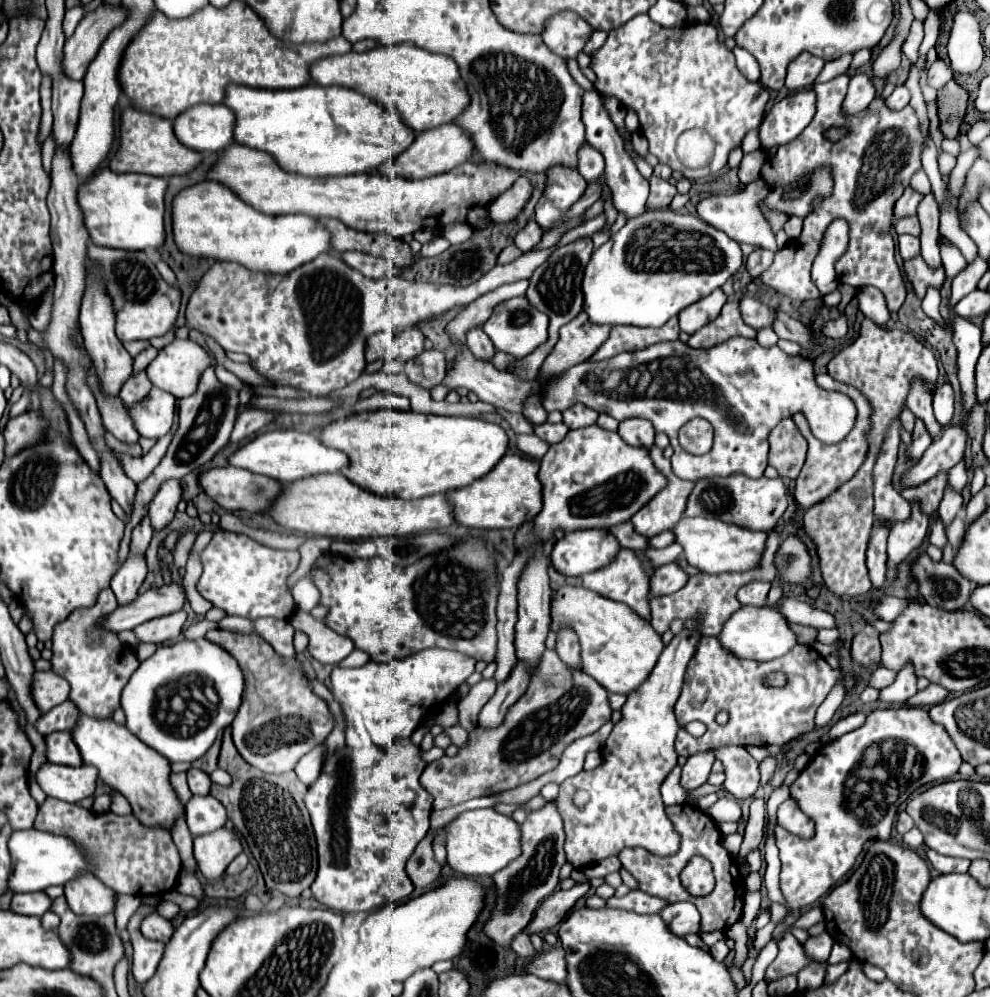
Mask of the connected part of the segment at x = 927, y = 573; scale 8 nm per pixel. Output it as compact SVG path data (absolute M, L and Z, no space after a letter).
M921 553L911 561L911 575L919 585L919 593L925 603L945 611L963 609L971 595L971 583L959 575L959 571L943 561L933 561L927 553Z

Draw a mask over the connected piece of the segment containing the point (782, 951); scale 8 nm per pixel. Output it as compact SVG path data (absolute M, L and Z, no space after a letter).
M789 933L779 941L779 955L765 971L765 981L775 981L791 973L799 973L805 965L809 965L811 959L805 955L803 945Z

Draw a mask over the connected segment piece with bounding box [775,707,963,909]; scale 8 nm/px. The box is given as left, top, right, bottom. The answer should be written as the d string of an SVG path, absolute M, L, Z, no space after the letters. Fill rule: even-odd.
M897 707L897 709L875 709L863 727L845 733L839 739L821 745L807 767L801 771L799 779L791 785L791 797L799 803L801 811L815 821L815 837L799 839L785 829L775 829L777 847L781 851L781 875L779 887L787 899L789 909L805 909L821 899L855 863L857 855L863 851L865 841L869 839L889 839L893 819L903 801L909 799L909 793L917 791L923 785L933 785L949 781L959 773L961 755L951 743L947 731L933 723L929 713L923 707ZM895 739L891 751L885 755L885 741Z

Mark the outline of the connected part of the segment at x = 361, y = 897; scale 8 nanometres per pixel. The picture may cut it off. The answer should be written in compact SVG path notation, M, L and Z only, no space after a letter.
M397 739L391 751L383 751L371 743L361 749L343 747L339 753L327 757L319 779L305 795L305 805L317 837L319 871L311 891L319 903L333 911L355 913L379 909L411 895L413 889L411 879L405 873L405 861L413 855L417 843L427 835L431 827L429 813L433 809L431 795L419 783L423 769L425 763L421 761L421 749L413 745L411 739Z

